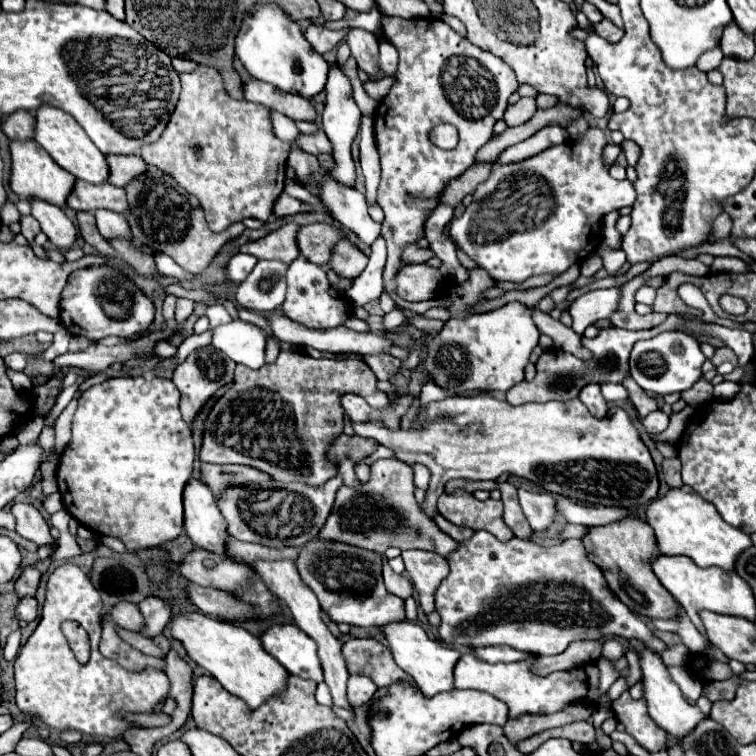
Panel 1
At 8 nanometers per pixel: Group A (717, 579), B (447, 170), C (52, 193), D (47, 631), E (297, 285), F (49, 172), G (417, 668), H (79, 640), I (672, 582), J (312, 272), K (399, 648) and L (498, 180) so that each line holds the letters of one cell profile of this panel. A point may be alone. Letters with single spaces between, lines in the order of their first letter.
A I
B
C F
D
E J
G K
H
L

